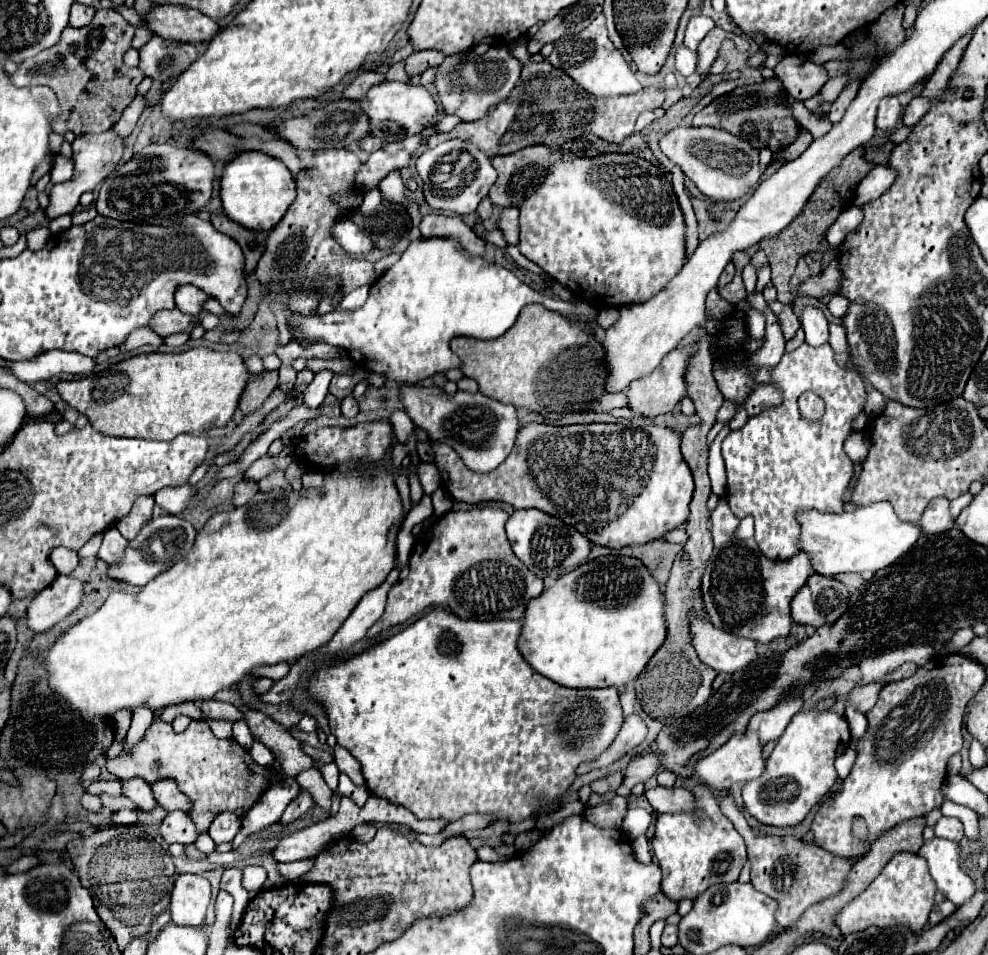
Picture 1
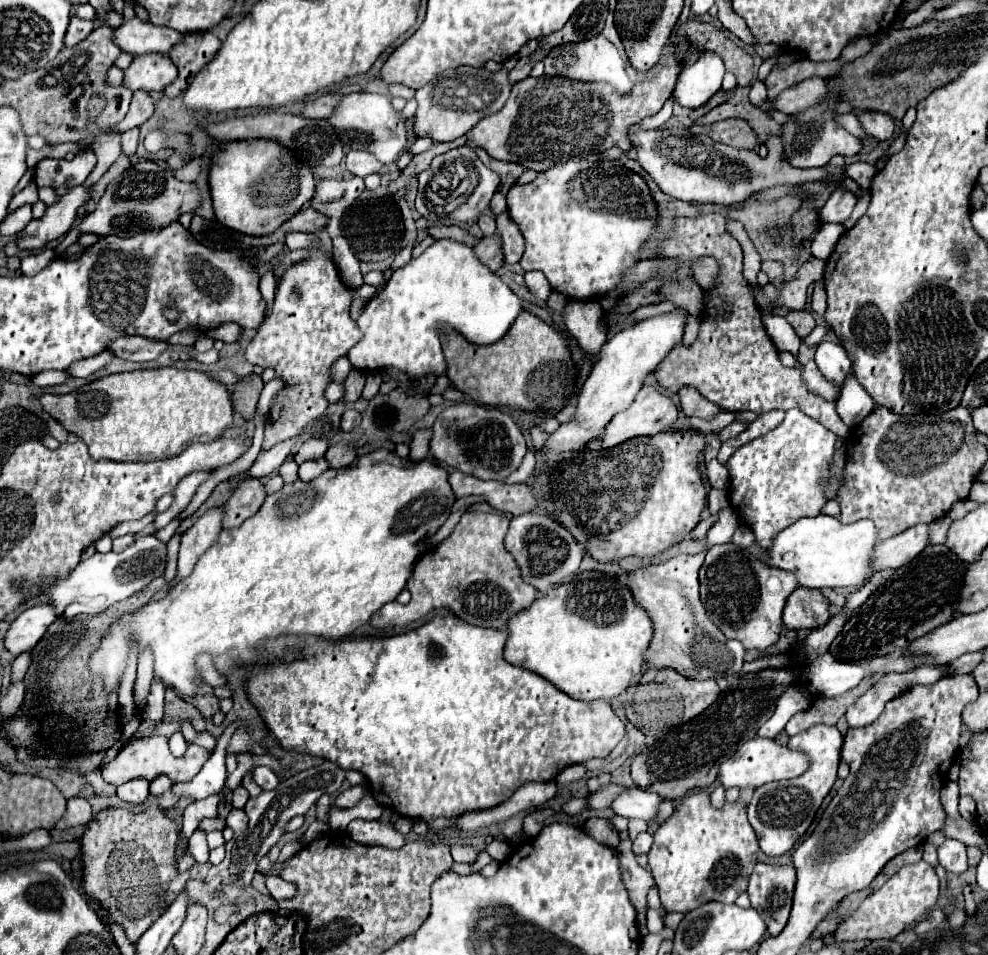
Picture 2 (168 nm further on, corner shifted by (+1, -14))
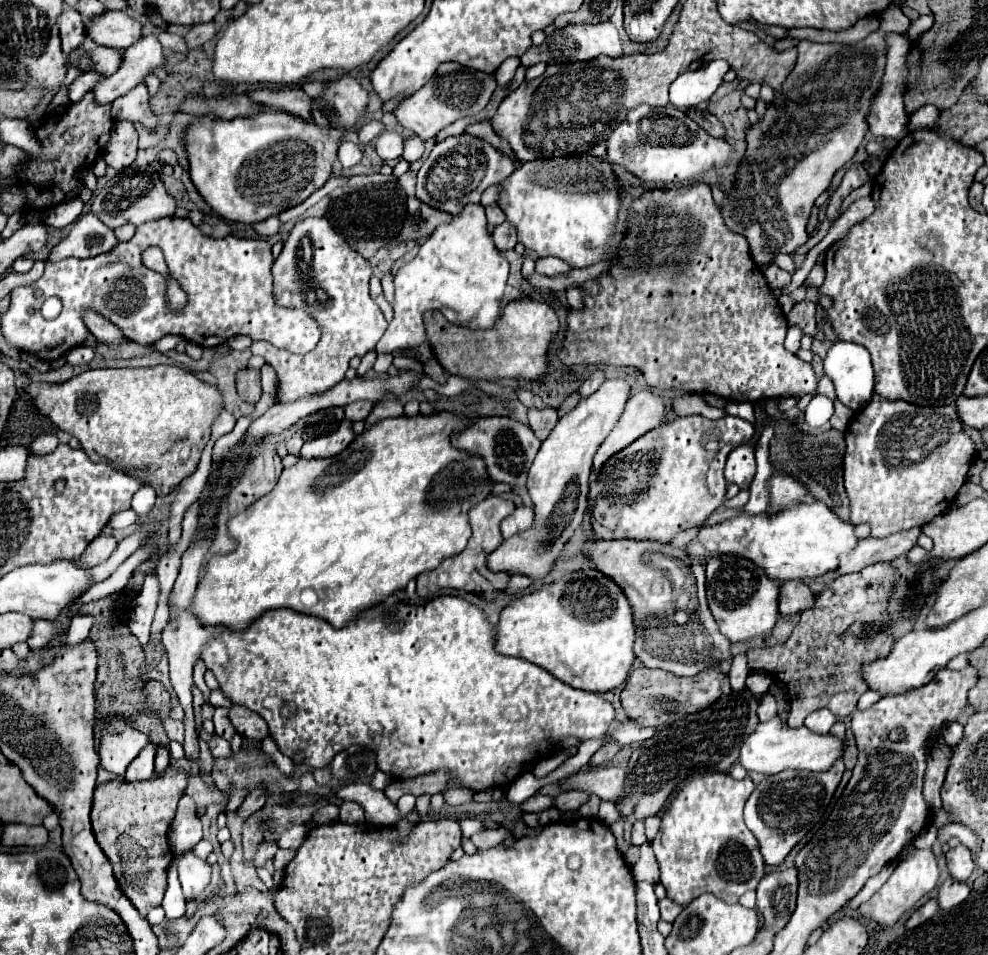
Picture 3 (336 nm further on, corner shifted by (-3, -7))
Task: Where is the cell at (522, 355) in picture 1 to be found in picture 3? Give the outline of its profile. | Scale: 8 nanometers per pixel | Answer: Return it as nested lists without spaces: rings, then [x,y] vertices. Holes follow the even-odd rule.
[[[522,297],[510,301],[492,329],[468,329],[450,323],[438,311],[424,313],[424,327],[428,341],[440,365],[450,373],[474,381],[496,381],[502,377],[538,379],[546,373],[546,351],[558,331],[558,317],[550,305]]]

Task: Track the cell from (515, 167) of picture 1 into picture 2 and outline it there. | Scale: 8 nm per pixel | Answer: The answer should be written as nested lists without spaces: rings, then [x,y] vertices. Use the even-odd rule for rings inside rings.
[[[476,148],[476,154],[478,154],[478,158],[490,168],[490,170],[494,170],[494,172],[498,172],[500,174],[500,192],[506,196],[508,194],[508,190],[516,184],[516,180],[520,178],[520,174],[524,172],[524,168],[522,166],[518,166],[518,164],[512,164],[512,162],[498,162],[498,160],[494,160],[494,158],[490,158],[484,150],[480,150],[480,148]]]

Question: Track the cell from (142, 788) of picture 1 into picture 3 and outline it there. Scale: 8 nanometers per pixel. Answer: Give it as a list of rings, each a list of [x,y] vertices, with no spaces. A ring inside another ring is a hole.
[[[148,745],[144,753],[140,753],[132,763],[130,769],[126,769],[126,781],[144,781],[154,773],[154,753],[156,749]]]

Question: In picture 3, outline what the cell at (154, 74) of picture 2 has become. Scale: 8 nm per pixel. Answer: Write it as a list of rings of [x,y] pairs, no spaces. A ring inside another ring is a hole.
[[[156,35],[140,37],[132,47],[124,51],[124,63],[120,65],[120,69],[110,77],[102,77],[102,81],[98,81],[98,85],[92,87],[94,101],[114,103],[118,97],[126,95],[140,81],[144,81],[144,77],[150,71],[156,71],[156,67],[164,63],[166,59],[158,37]]]

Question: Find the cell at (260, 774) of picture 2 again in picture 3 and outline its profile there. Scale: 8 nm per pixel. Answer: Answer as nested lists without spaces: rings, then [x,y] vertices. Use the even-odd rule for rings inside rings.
[[[214,735],[208,741],[208,747],[210,747],[210,753],[212,753],[214,759],[218,759],[218,757],[230,757],[232,755],[232,749],[230,749],[228,741],[222,739],[222,737],[218,737],[218,735]]]

